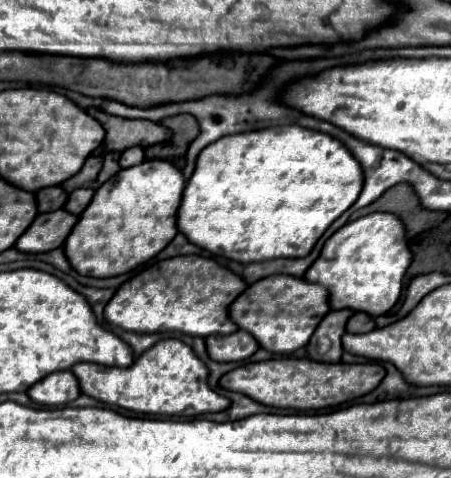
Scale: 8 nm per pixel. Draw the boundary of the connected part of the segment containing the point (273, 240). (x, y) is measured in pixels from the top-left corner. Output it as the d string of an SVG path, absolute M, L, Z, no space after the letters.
M299 125L269 127L221 137L199 153L177 211L177 229L193 245L239 263L305 257L325 229L355 203L359 193L361 167L337 139Z

